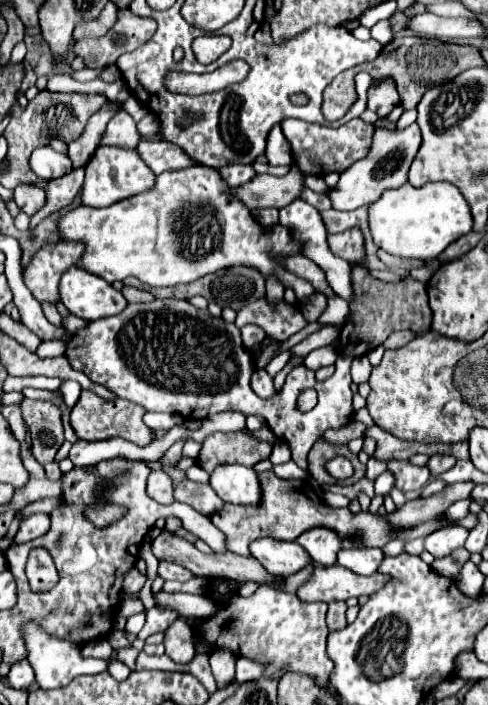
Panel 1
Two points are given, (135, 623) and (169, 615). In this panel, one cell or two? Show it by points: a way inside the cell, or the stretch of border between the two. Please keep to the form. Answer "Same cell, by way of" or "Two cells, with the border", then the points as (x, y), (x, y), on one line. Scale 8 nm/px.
Two cells, with the border (137, 636), (140, 633), (140, 630), (144, 628), (144, 624), (146, 623), (146, 613)

